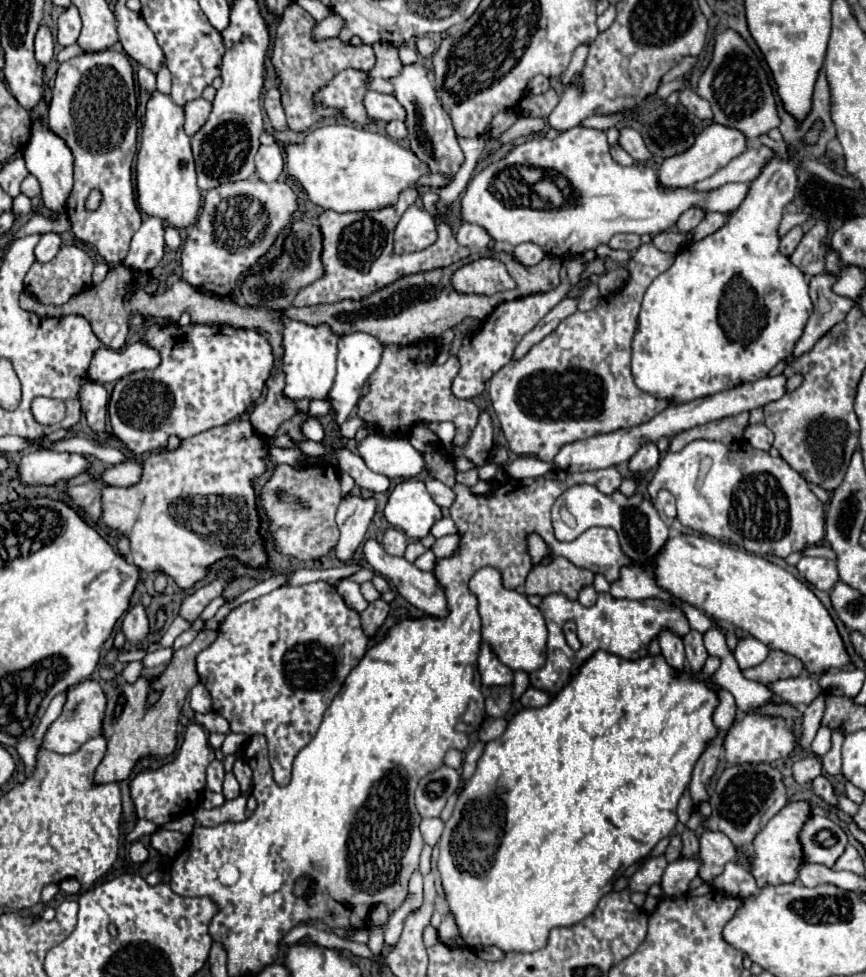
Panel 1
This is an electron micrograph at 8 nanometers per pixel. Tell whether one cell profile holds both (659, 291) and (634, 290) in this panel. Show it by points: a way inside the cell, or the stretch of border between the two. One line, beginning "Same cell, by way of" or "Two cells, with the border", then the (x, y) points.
Two cells, with the border (675, 255), (672, 266), (663, 274), (660, 274), (650, 284), (650, 287), (644, 294), (643, 305), (641, 305), (638, 318), (638, 329), (631, 345)

